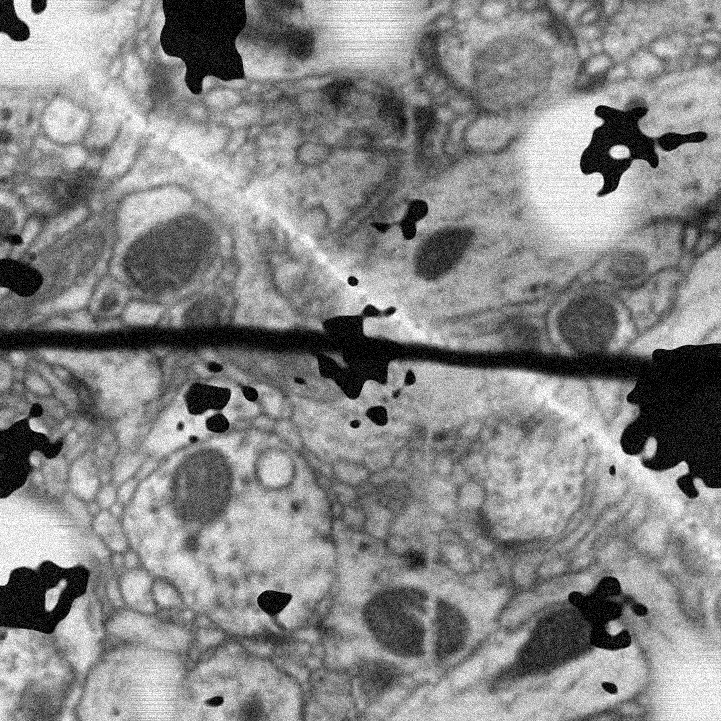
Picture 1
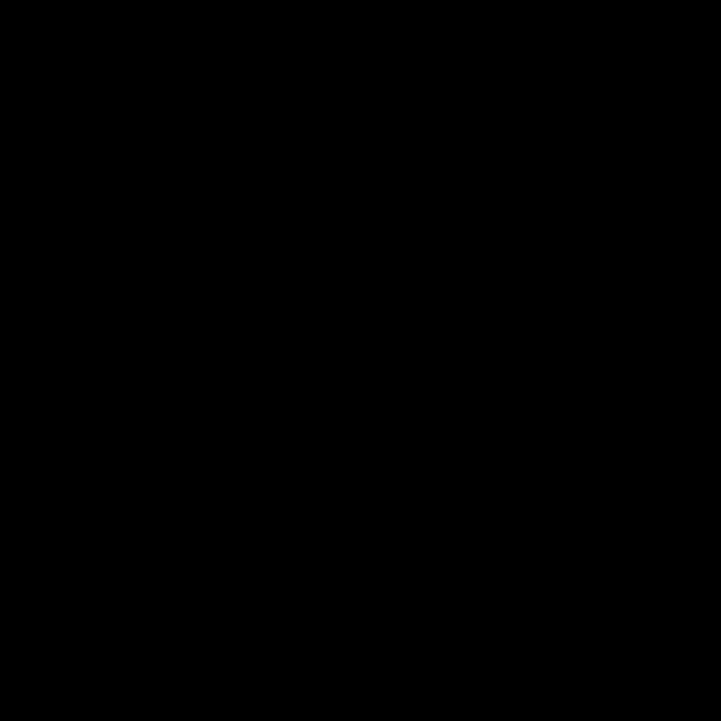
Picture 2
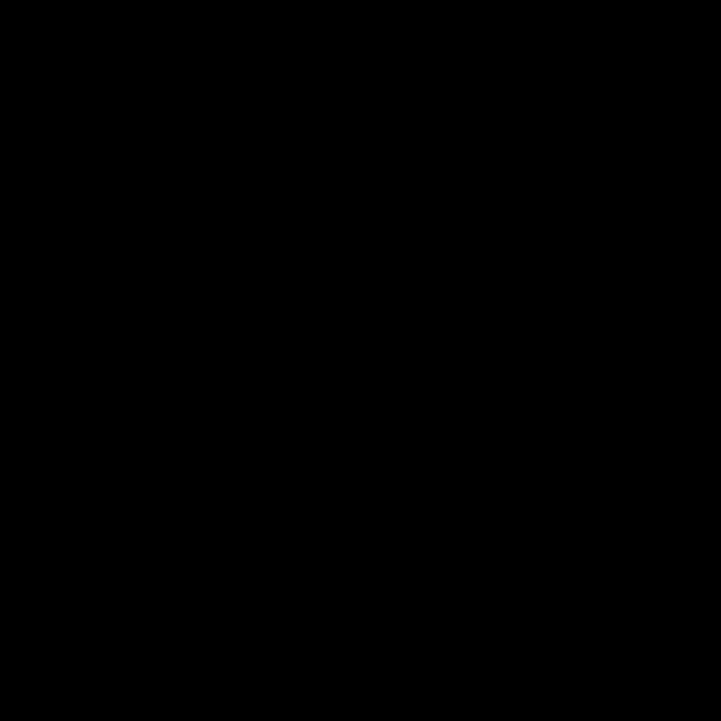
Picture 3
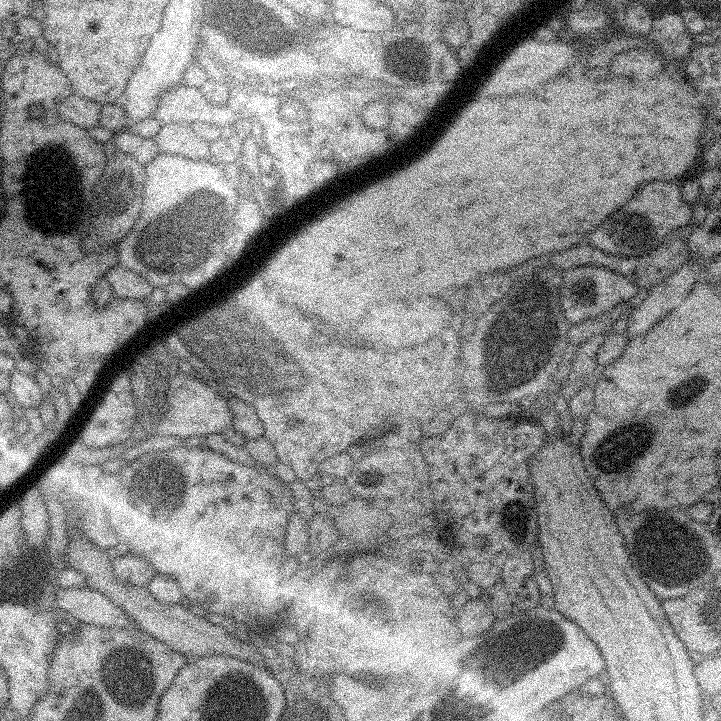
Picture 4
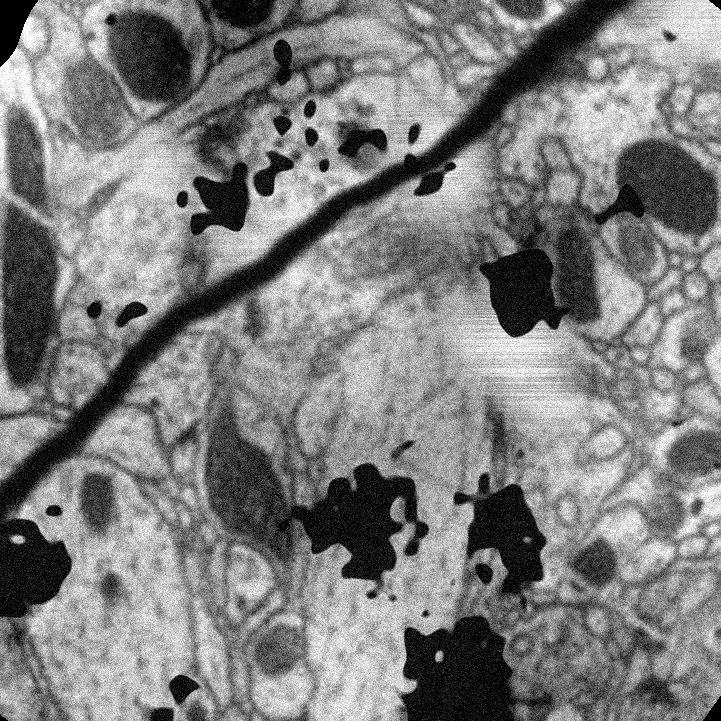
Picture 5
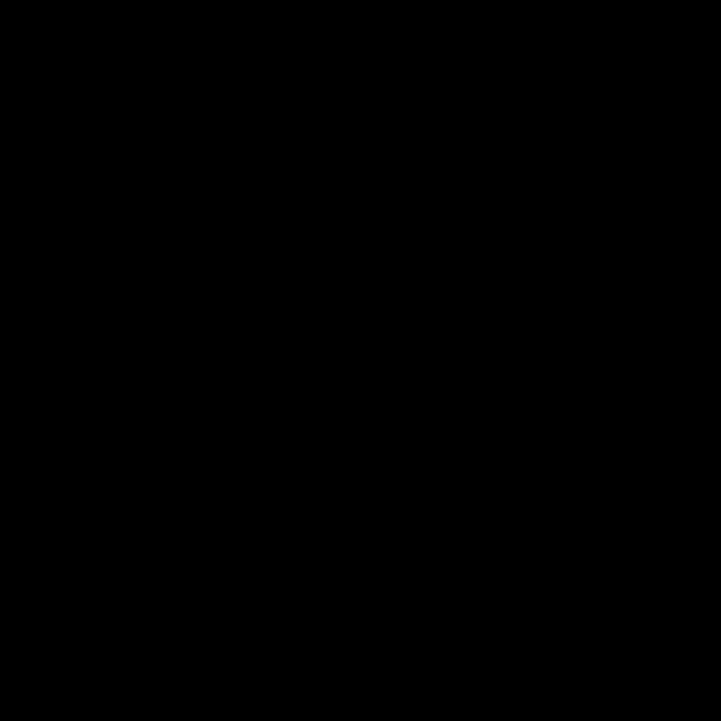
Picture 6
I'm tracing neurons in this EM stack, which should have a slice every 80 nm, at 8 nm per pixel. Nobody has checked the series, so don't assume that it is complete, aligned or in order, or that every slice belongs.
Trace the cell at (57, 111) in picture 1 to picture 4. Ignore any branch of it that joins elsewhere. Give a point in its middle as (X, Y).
(75, 110)

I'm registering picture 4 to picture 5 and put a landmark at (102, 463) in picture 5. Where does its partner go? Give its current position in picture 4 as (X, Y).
(584, 469)

